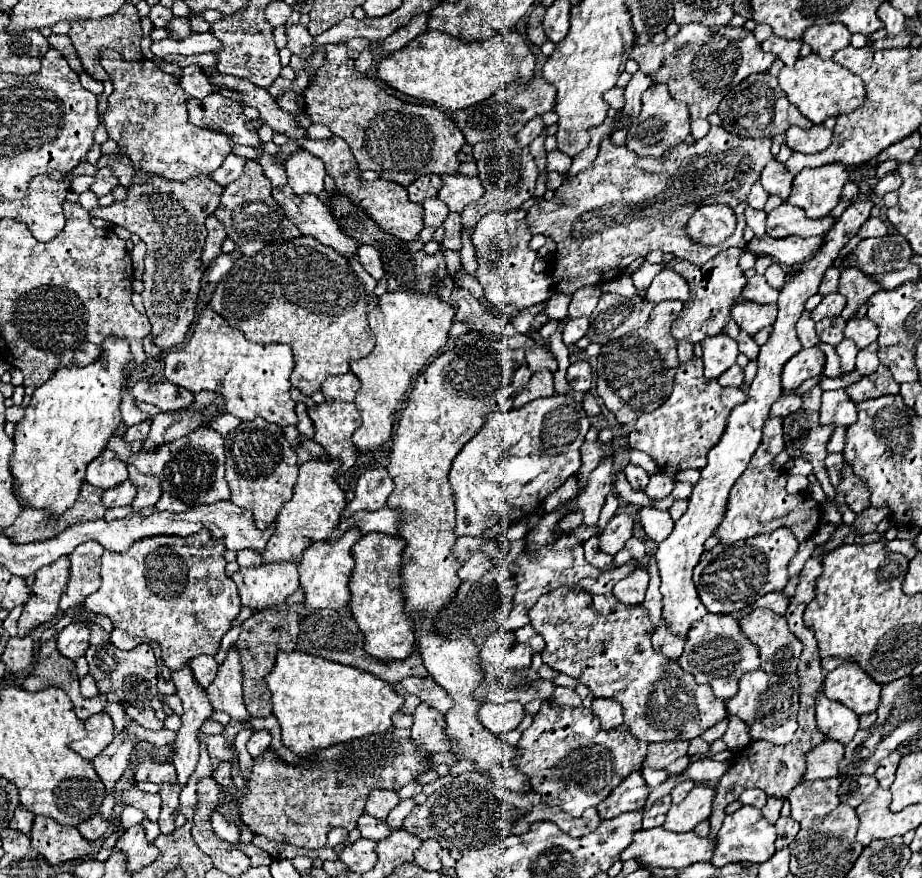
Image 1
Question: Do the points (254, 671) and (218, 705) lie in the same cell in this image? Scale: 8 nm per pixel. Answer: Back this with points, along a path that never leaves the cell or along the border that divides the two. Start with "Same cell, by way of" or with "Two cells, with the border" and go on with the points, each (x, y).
Two cells, with the border (235, 645), (239, 650), (242, 668), (244, 669), (243, 698), (244, 705), (250, 716)

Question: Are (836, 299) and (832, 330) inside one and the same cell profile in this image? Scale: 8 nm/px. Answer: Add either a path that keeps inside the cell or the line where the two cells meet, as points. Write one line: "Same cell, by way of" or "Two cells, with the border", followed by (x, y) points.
Two cells, with the border (816, 322), (825, 320), (829, 317), (841, 316)

